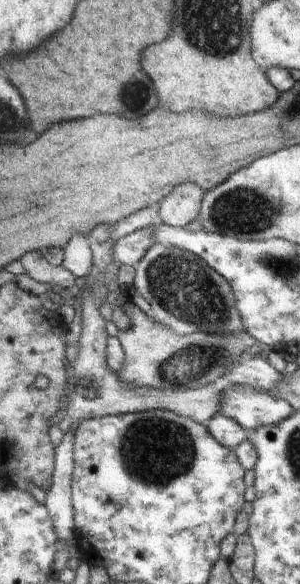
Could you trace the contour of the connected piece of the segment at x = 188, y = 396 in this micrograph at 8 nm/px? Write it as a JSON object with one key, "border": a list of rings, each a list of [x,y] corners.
{"border":[[[100,224],[92,227],[87,235],[91,247],[93,264],[89,271],[86,285],[81,293],[82,298],[82,335],[76,343],[79,346],[78,358],[70,366],[69,387],[65,400],[70,400],[70,407],[66,415],[73,421],[88,418],[143,412],[148,410],[170,410],[178,415],[190,418],[203,426],[219,411],[219,393],[224,390],[225,383],[220,385],[208,384],[189,390],[156,389],[140,387],[136,384],[123,382],[108,367],[106,344],[107,329],[105,319],[98,309],[106,303],[107,288],[103,283],[105,268],[113,255],[116,241],[112,238],[112,224]]]}

